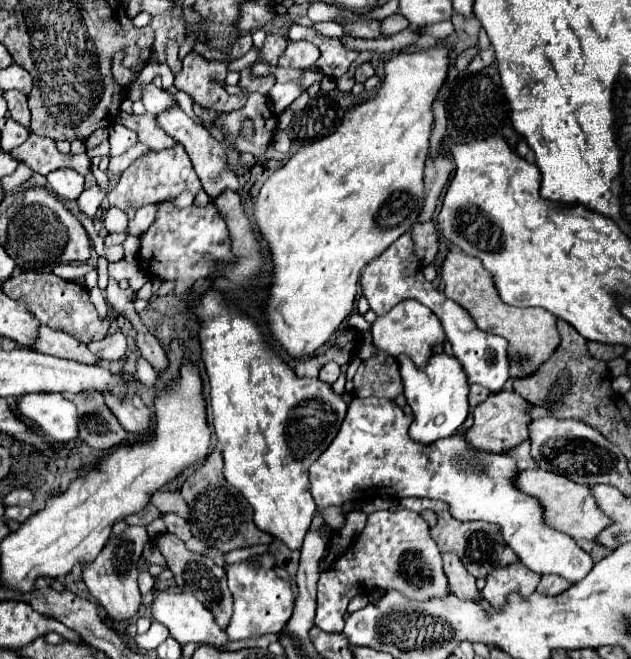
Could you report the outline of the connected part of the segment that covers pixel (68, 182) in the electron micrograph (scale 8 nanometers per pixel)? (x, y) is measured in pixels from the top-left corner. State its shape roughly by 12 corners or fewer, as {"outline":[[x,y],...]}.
{"outline":[[73,169],[47,175],[51,189],[67,199],[83,191],[83,177]]}

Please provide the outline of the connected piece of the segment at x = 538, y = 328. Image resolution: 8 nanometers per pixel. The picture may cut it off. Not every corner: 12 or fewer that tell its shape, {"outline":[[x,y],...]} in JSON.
{"outline":[[449,251],[445,297],[509,343],[511,377],[531,375],[559,345],[557,317],[511,307],[477,257]]}

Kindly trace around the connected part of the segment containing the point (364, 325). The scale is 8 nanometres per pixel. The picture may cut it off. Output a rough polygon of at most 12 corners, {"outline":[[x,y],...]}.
{"outline":[[359,312],[348,318],[348,326],[358,333],[371,332]]}

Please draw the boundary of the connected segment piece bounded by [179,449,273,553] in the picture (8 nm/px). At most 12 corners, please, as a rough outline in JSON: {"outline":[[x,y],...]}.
{"outline":[[219,449],[179,491],[193,537],[227,553],[269,545],[223,477]]}

